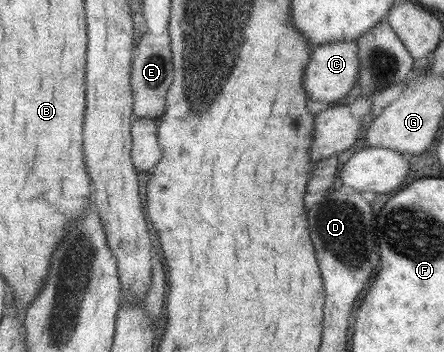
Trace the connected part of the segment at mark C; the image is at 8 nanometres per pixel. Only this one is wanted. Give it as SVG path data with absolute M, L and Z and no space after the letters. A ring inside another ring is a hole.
M335 41L313 46L309 53L309 62L303 68L301 87L305 89L307 98L310 100L325 100L329 104L334 104L355 86L357 66L360 66L360 64L359 59L357 59L357 43L355 41Z

